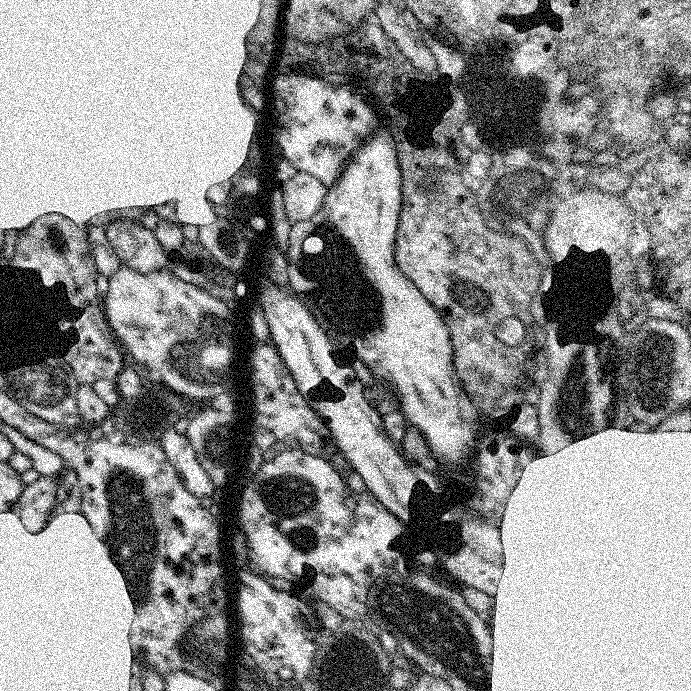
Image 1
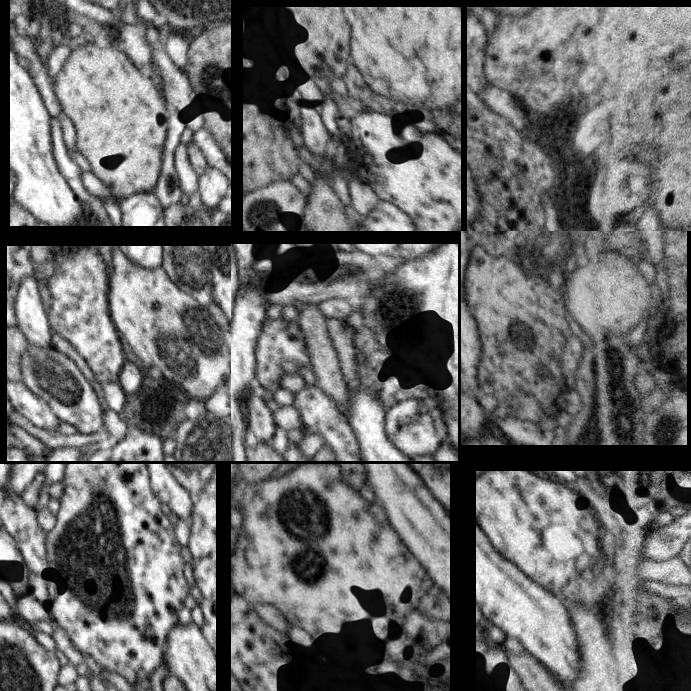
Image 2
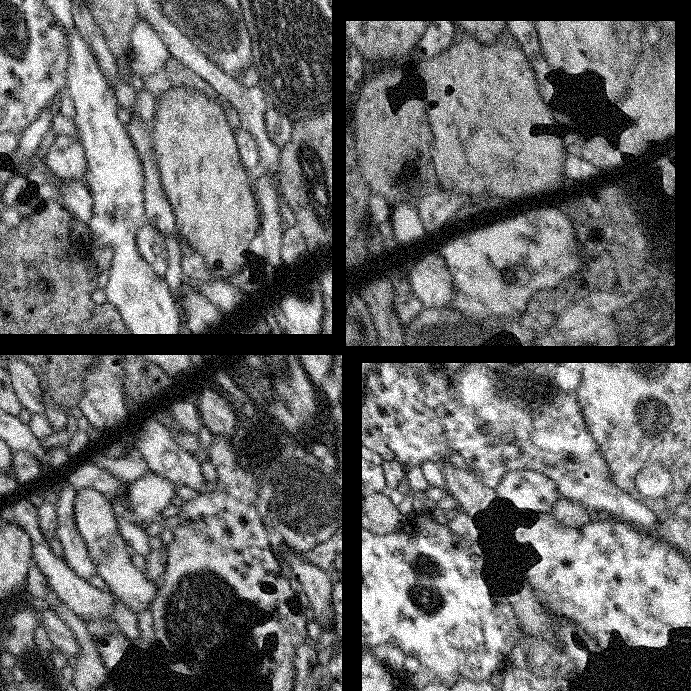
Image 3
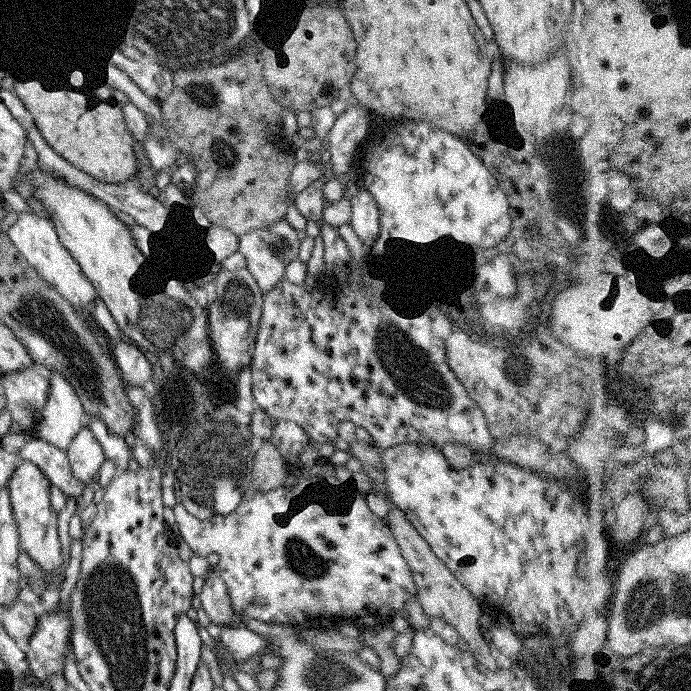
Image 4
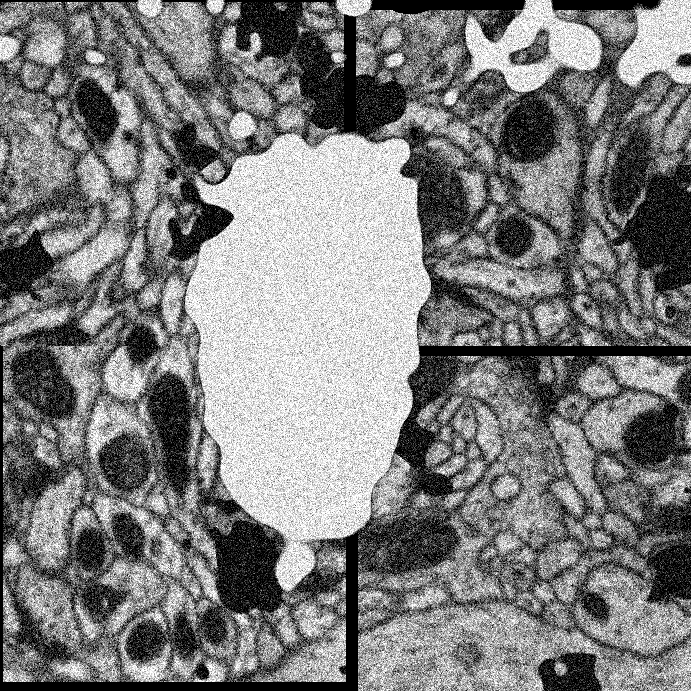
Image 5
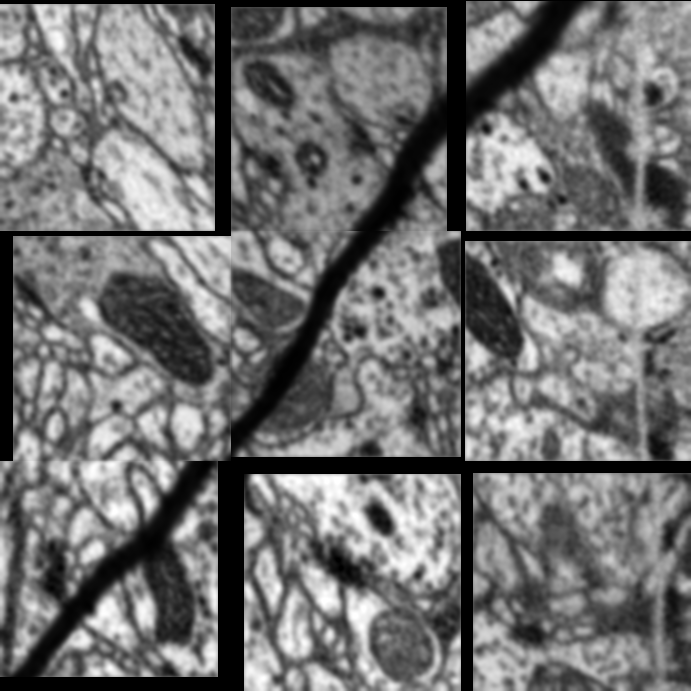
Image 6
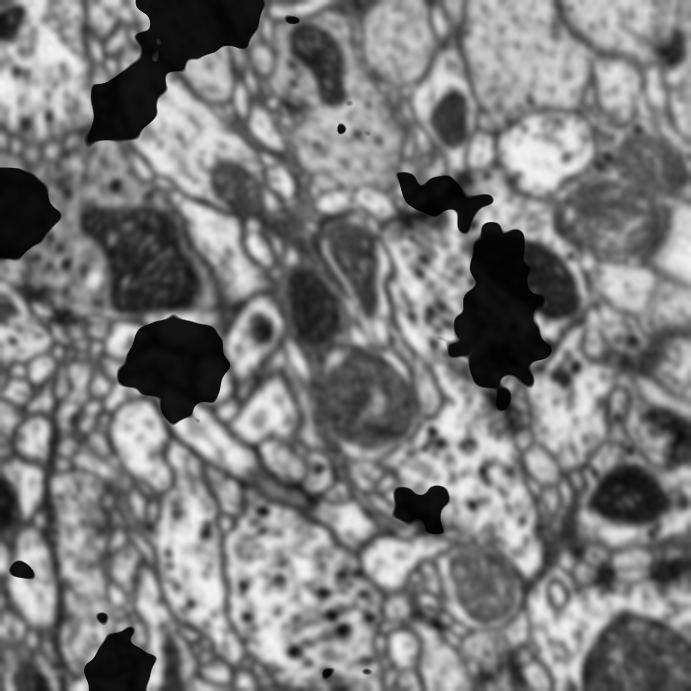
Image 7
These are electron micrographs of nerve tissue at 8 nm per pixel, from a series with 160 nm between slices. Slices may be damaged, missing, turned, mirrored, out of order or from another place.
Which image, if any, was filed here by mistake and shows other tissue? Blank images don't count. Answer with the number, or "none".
5

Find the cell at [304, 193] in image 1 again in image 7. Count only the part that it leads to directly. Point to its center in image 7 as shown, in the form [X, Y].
[482, 151]

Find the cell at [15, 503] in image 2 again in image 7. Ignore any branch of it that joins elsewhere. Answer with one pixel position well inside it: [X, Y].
[138, 433]

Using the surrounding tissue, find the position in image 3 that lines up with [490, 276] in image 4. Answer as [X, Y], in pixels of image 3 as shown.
[595, 322]

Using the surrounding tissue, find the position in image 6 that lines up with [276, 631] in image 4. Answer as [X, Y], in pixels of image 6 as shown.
[358, 601]

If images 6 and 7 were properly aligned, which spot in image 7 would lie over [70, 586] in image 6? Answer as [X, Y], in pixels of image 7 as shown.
[104, 543]

